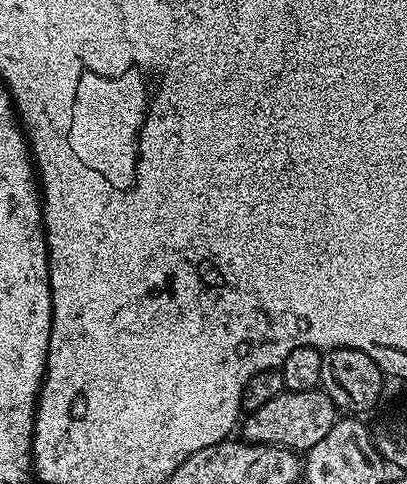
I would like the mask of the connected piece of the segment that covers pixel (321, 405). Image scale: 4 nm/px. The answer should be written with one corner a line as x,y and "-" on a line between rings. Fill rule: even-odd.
321,388
305,392
284,390
274,400
269,400
269,404
250,411
242,419
241,430
243,426
242,437
246,441
255,442
259,446
283,446
286,450
306,452
313,448
313,444
317,444
317,440
327,435
336,421
336,404

